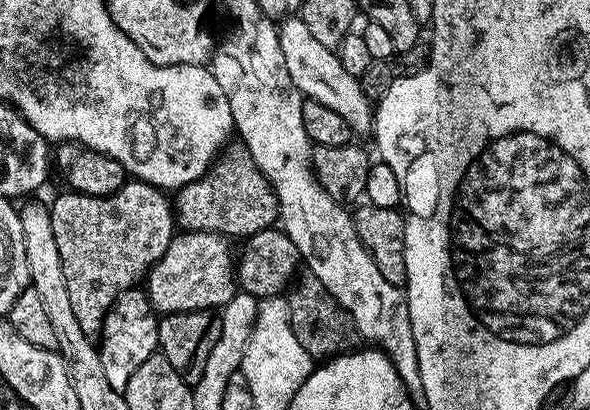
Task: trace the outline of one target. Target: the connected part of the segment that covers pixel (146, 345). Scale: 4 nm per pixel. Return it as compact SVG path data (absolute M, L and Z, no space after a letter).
M139 289L121 293L105 317L101 342L98 344L101 369L105 369L105 377L111 388L122 393L129 383L129 377L137 373L137 365L156 354L158 346L159 319L148 296Z

